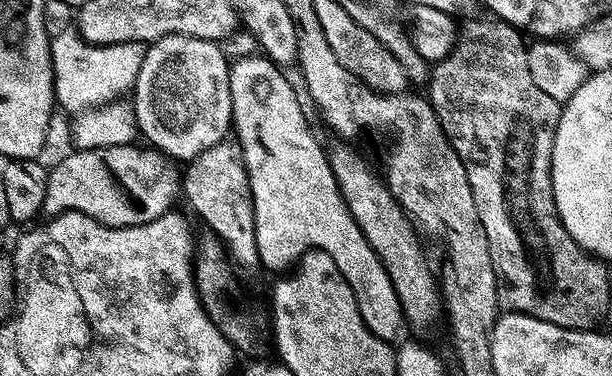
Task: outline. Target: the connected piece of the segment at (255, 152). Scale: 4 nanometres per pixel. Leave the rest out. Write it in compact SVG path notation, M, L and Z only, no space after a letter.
M257 55L242 56L230 64L230 93L234 115L232 132L238 145L242 147L244 166L248 170L248 182L252 190L259 261L270 268L289 269L302 259L305 252L327 252L332 262L336 262L340 274L344 274L348 286L352 286L352 294L356 294L358 309L368 330L372 330L372 334L376 334L376 338L381 340L401 341L402 328L407 327L406 315L402 313L402 303L392 286L386 267L382 265L382 259L372 250L368 238L364 238L360 226L352 218L344 202L330 165L327 149L322 149L321 142L314 137L314 132L306 121L306 112L298 101L298 92L290 85L289 78L282 73L285 71L272 63L266 55Z

